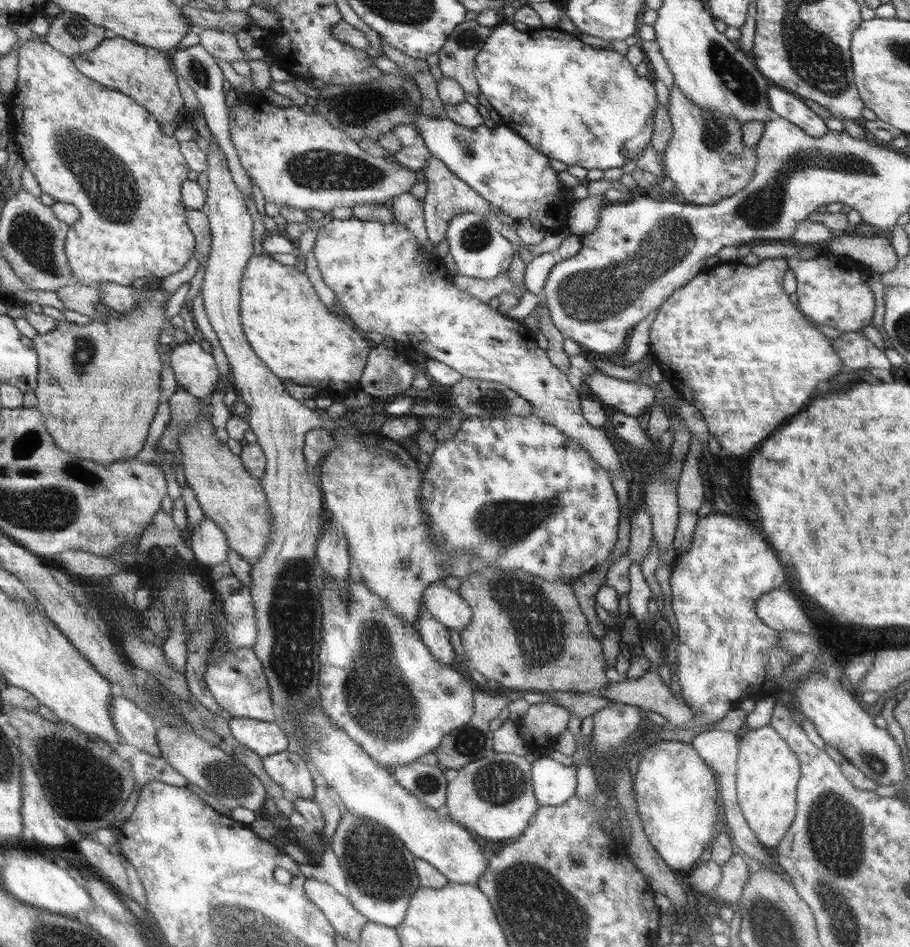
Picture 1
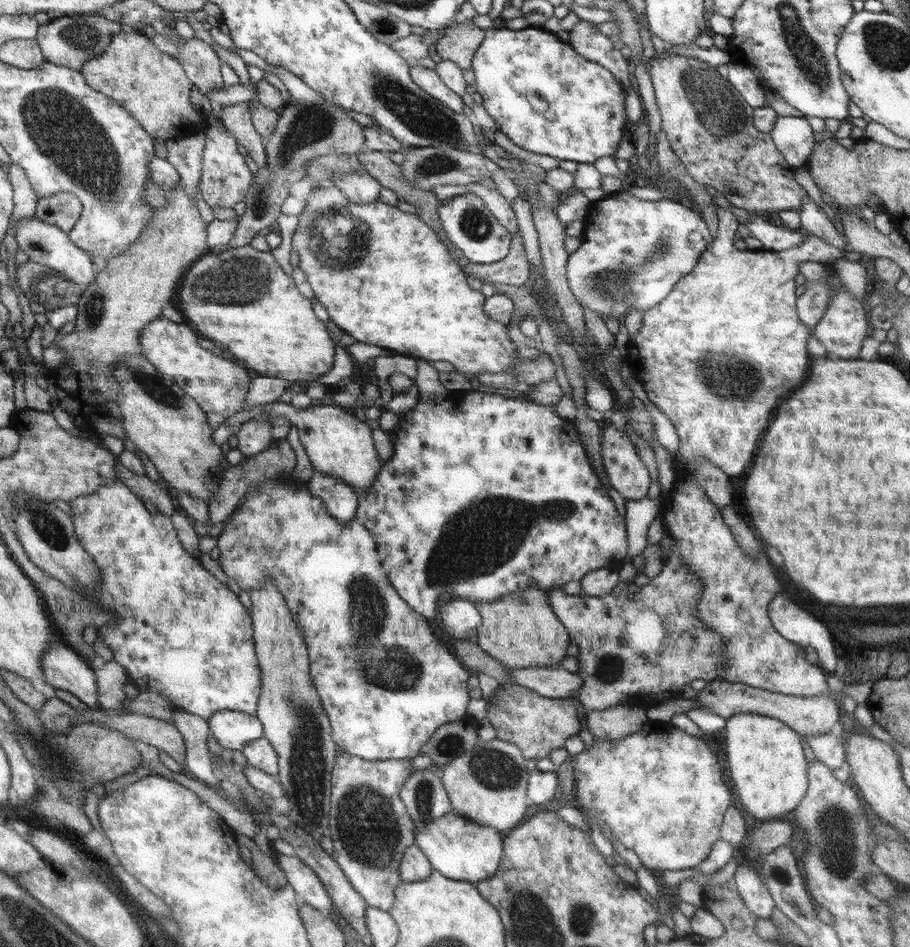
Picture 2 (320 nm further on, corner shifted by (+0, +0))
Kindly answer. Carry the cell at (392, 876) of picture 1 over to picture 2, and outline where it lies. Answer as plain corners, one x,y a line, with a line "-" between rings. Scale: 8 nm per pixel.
340,753
331,772
331,812
329,837
333,842
334,859
350,884
368,907
389,912
395,904
395,888
403,882
399,871
404,852
415,844
416,822
411,819
402,799
402,788
415,772
412,759
366,760
352,753

